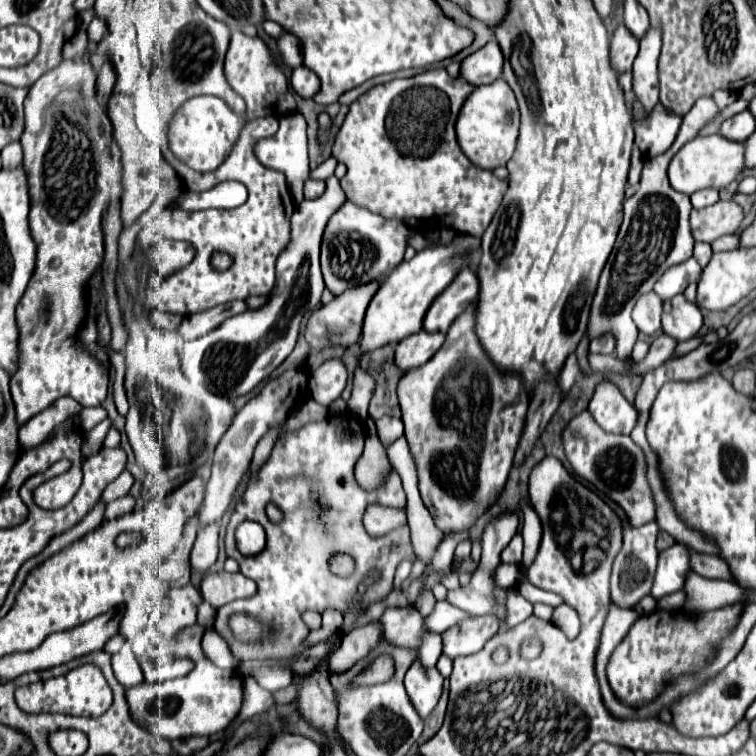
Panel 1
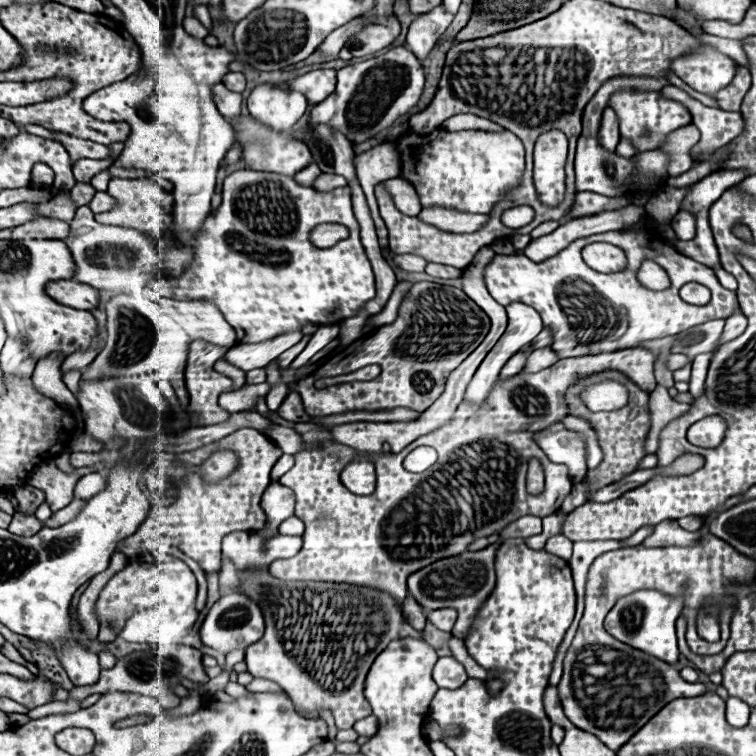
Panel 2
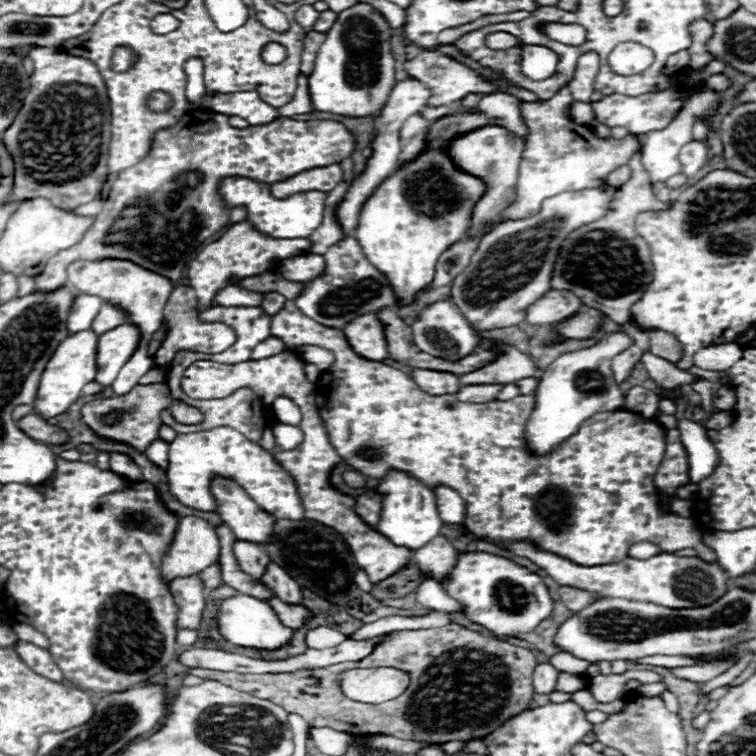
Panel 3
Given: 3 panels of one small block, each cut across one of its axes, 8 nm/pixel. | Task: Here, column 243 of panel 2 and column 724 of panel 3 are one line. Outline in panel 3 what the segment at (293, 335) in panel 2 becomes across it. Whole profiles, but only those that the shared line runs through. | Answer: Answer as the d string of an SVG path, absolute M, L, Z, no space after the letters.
M734 342L720 344L720 346L708 346L700 348L700 352L694 354L694 366L702 370L730 370L732 364L736 364L742 358L742 348Z

